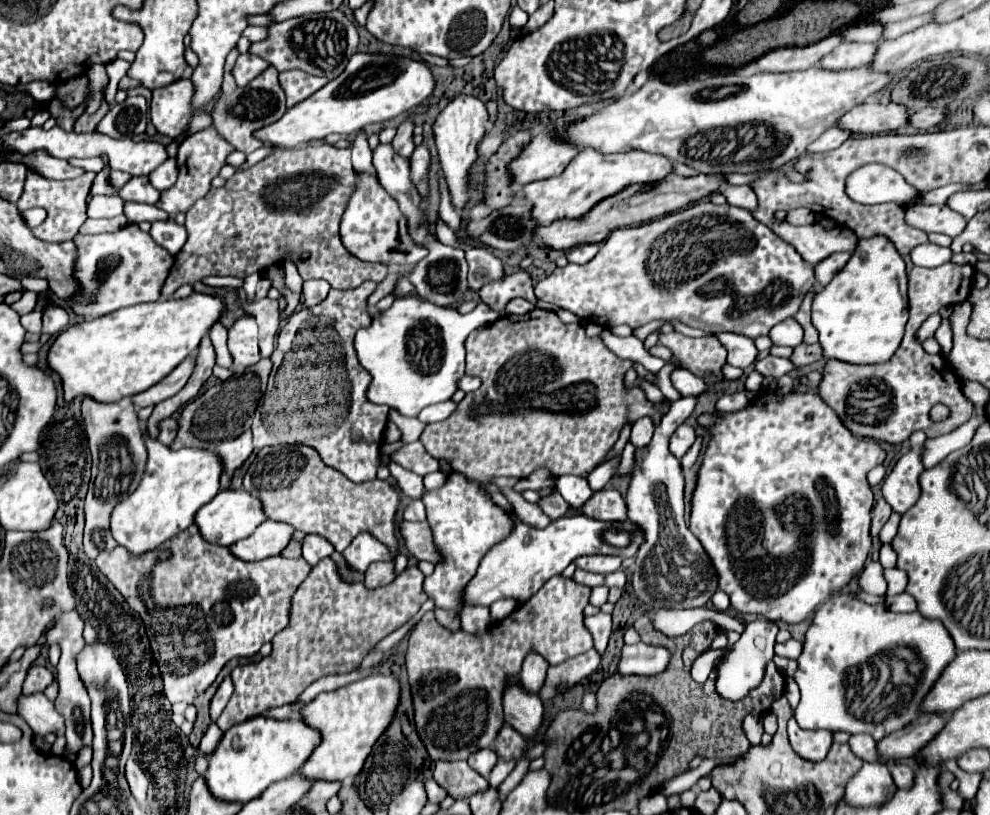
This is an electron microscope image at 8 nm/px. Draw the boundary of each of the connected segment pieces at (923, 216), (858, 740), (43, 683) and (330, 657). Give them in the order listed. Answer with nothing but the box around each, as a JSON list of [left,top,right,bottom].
[[906,203,966,237],[848,735,880,763],[22,665,54,697],[216,559,428,731]]

